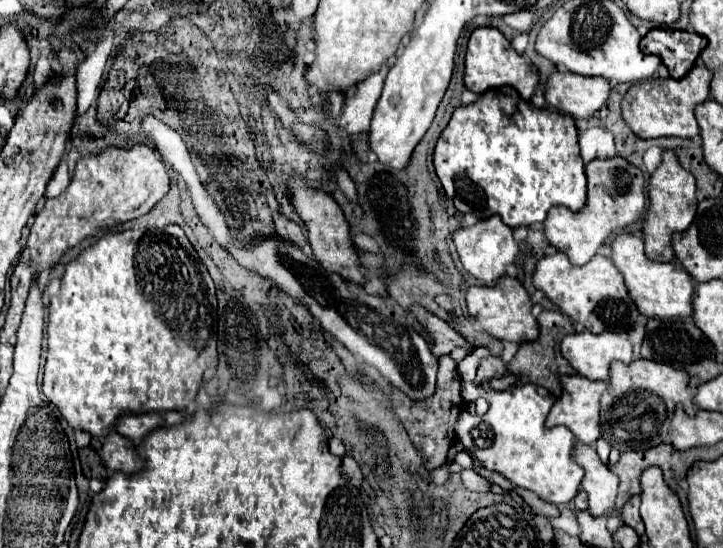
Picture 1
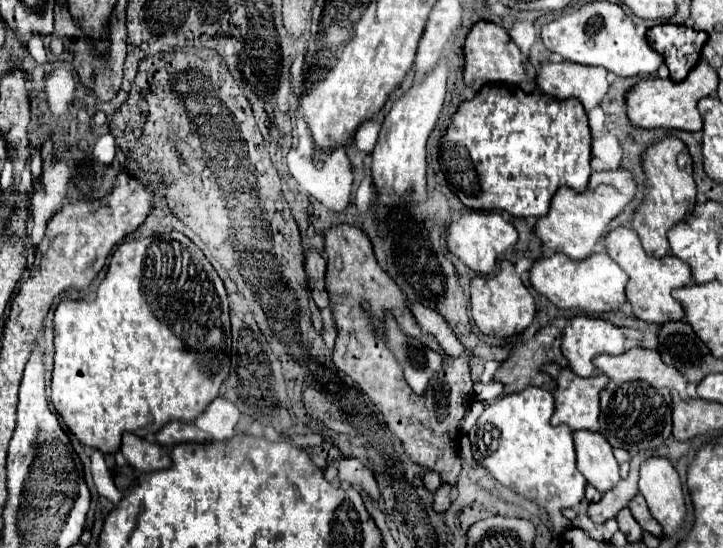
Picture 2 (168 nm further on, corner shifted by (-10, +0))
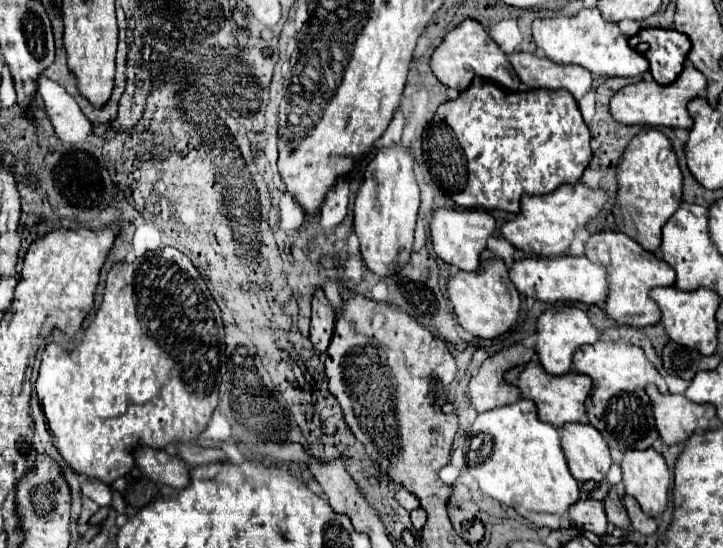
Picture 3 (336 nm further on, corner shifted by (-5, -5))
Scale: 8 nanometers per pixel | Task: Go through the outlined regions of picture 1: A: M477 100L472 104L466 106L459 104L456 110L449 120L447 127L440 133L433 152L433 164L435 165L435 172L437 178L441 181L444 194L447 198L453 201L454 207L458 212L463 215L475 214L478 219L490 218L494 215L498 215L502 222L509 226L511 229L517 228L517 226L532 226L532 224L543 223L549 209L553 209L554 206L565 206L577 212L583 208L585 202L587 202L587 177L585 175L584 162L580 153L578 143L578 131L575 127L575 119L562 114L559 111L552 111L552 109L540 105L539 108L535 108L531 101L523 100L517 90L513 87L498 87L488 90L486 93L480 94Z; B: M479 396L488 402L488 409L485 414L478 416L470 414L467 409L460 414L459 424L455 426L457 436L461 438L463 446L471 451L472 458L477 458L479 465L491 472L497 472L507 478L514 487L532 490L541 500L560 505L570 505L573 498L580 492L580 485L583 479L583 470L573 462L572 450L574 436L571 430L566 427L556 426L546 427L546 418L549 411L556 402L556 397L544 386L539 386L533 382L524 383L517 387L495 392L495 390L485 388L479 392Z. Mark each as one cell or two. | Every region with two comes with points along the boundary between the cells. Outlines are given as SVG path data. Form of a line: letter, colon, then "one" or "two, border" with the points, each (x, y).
A: one
B: one

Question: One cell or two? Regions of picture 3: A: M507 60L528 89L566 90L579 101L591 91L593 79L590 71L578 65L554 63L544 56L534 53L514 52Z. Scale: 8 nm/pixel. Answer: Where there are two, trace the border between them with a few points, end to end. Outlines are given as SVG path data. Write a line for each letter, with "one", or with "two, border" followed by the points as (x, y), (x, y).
A: one

